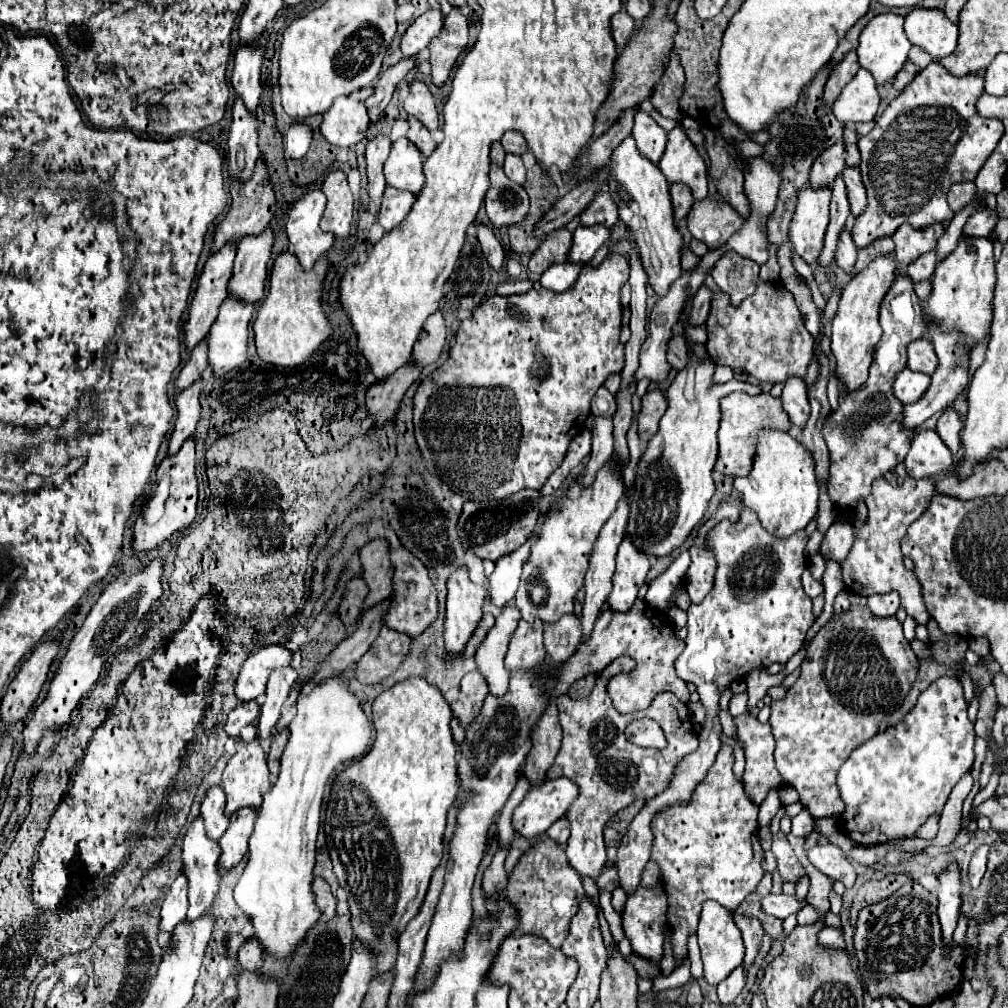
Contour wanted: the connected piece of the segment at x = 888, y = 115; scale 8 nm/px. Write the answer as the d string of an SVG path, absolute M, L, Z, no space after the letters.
M939 62L923 68L917 78L885 108L885 112L875 120L875 128L861 136L857 146L861 152L861 178L867 188L867 210L855 218L851 236L857 248L865 248L871 242L895 234L895 230L909 222L915 228L929 226L933 222L945 222L955 216L947 204L949 186L955 182L973 180L985 160L995 150L1003 136L1003 124L995 118L983 118L975 110L975 102L983 92L983 76L965 74L951 76L951 72Z

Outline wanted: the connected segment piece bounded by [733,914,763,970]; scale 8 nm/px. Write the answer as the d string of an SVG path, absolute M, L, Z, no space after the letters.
M733 914L733 920L737 924L737 928L743 934L743 942L745 942L745 958L743 958L743 966L745 970L751 968L759 946L761 946L761 938L763 938L763 928L761 922L757 918L751 916L743 916L743 914Z

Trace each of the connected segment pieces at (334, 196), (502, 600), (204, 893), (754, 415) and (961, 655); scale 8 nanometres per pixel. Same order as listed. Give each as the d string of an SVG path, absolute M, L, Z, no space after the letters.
M341 170L329 172L321 190L327 196L327 206L321 218L321 230L335 236L347 236L353 218L353 194L347 184L347 176Z
M533 532L533 536L523 546L519 546L519 550L495 562L495 570L489 576L489 602L495 608L503 608L515 598L517 588L519 588L519 578L523 572L523 564L529 558L535 538L537 538L537 532Z
M201 814L191 822L189 830L183 836L181 862L183 862L183 874L187 876L187 882L189 882L189 892L187 892L187 898L189 898L187 922L193 922L195 918L203 916L205 910L209 910L209 906L211 906L211 902L213 902L213 898L217 894L219 880L221 880L221 872L217 868L217 862L219 862L219 844L211 842L211 838L207 838Z
M733 392L725 398L721 398L721 422L719 422L719 430L717 430L717 438L719 438L719 454L717 454L717 464L715 470L727 476L745 476L751 470L753 464L753 456L755 456L755 440L757 440L757 430L765 426L765 428L777 428L777 430L789 430L791 422L785 414L785 410L781 410L781 400L773 398L771 394L759 394L759 396L749 396L743 392Z
M935 620L927 622L929 630L929 658L919 658L919 674L917 680L913 682L903 706L897 710L895 716L887 716L879 724L879 734L885 732L889 726L897 724L917 702L917 696L937 678L941 676L959 676L959 672L965 670L965 652L969 648L967 638L961 638L957 634L943 634L937 626Z

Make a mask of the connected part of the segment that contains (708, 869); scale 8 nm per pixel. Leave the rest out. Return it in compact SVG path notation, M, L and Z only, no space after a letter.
M721 746L715 764L707 772L707 778L699 784L687 804L677 804L657 812L655 820L651 822L651 830L655 834L651 860L655 860L663 874L663 886L669 894L669 926L673 930L671 946L675 956L675 966L687 958L687 938L695 934L701 904L705 900L717 900L721 906L735 910L747 894L755 890L759 880L763 878L763 848L759 842L759 828L757 828L757 806L747 798L743 792L743 784L733 774L733 748Z

